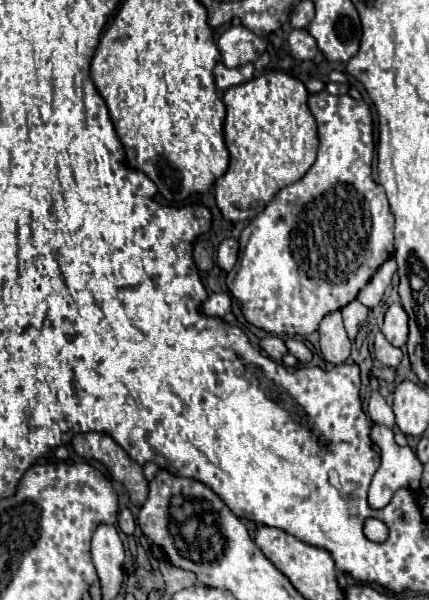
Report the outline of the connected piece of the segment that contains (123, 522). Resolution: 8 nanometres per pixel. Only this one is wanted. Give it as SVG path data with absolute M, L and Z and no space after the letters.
M124 508L124 510L120 512L120 516L118 516L118 528L120 528L124 534L132 534L132 532L134 532L136 524L134 524L134 516L132 516L132 512L130 512L128 508Z

